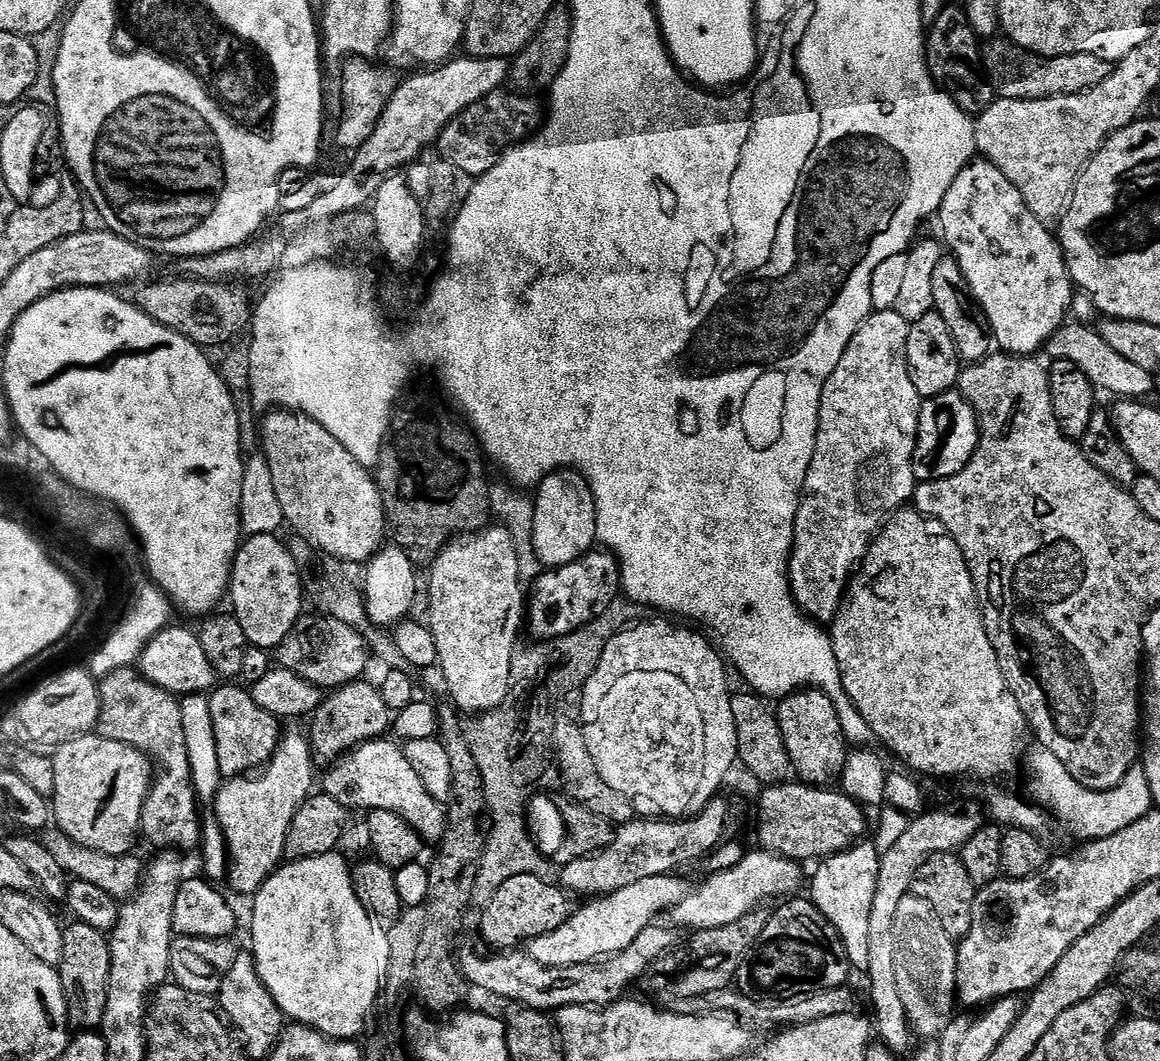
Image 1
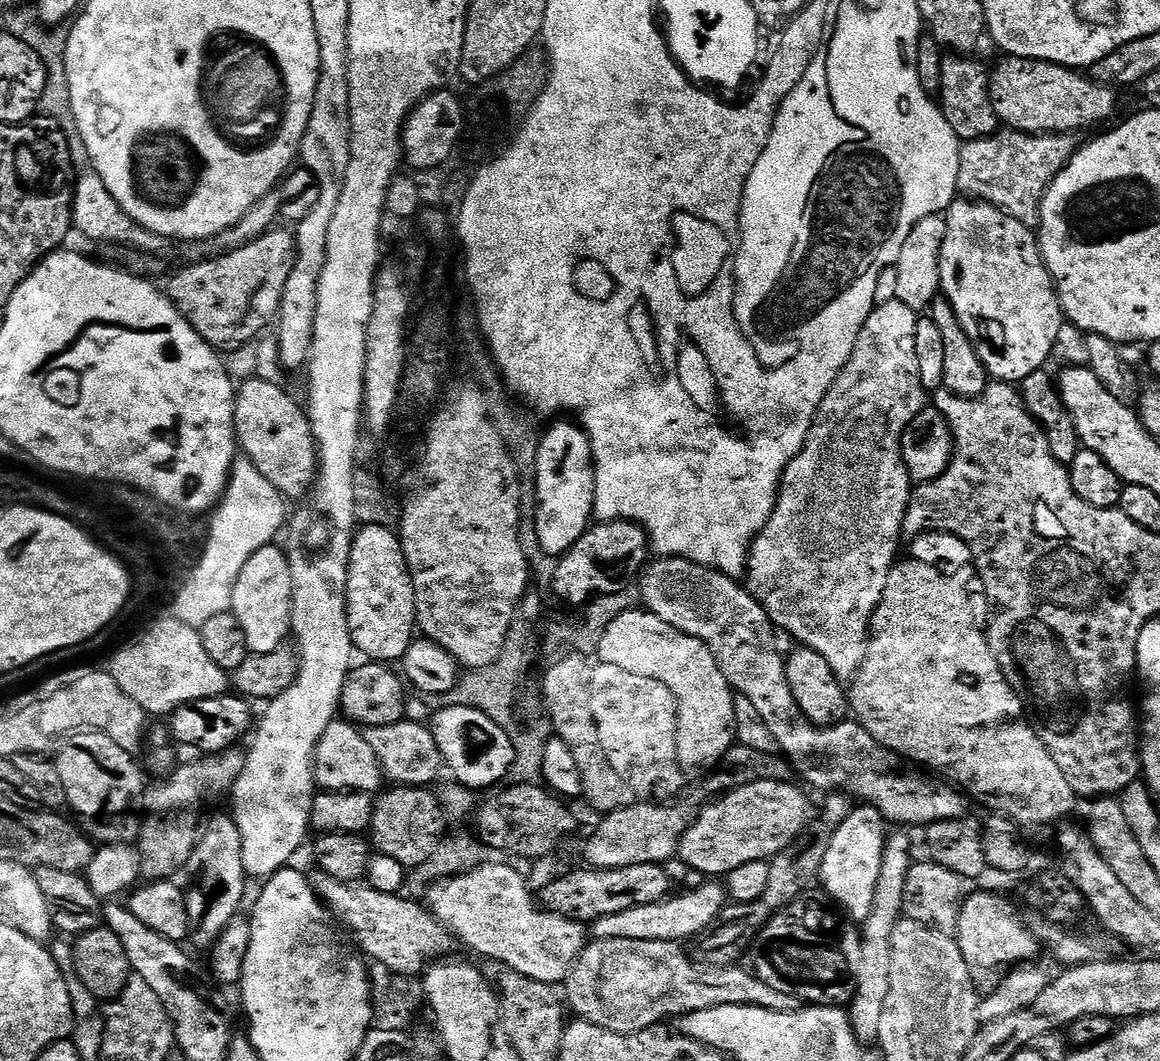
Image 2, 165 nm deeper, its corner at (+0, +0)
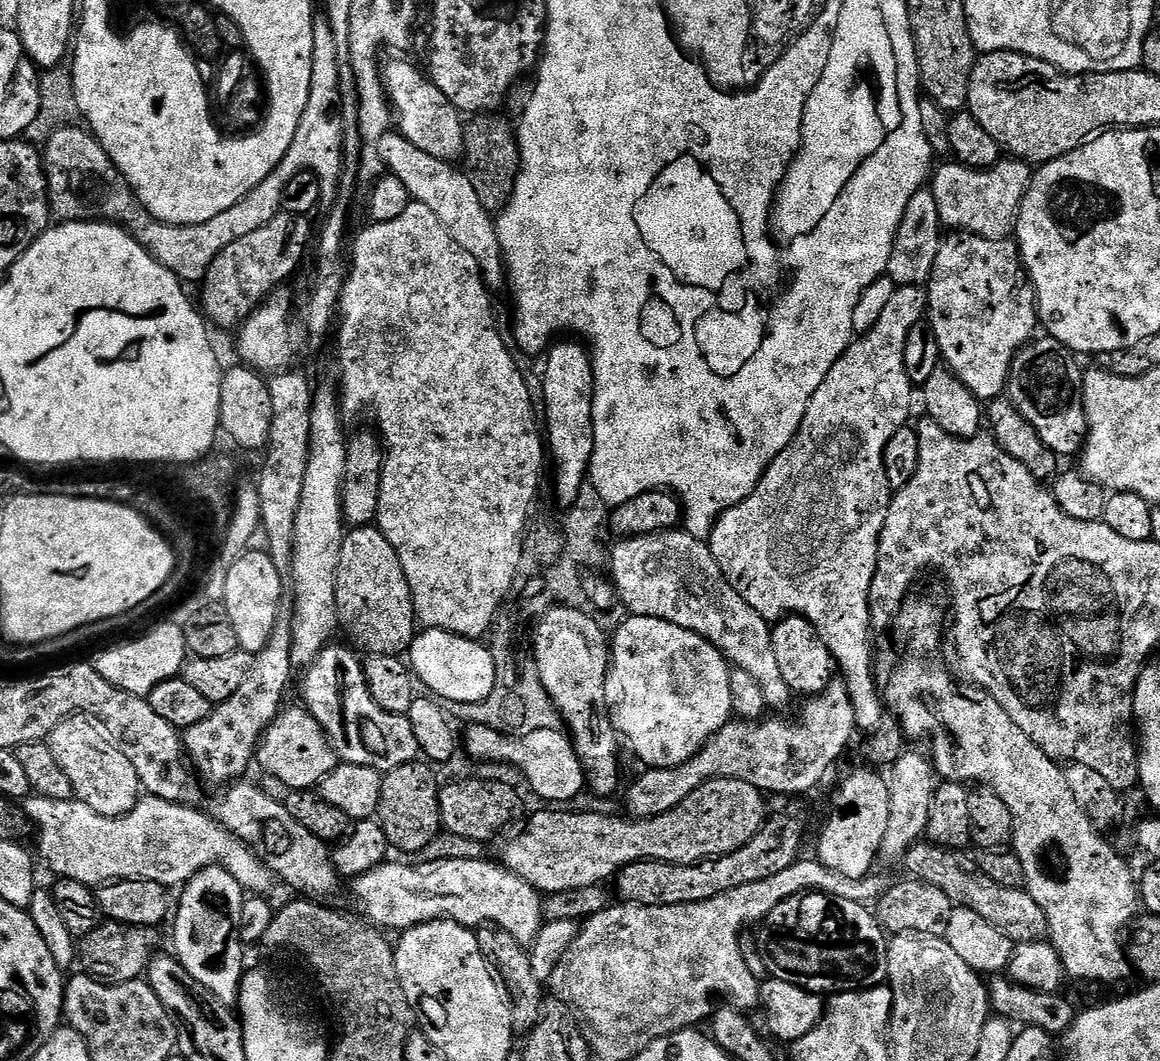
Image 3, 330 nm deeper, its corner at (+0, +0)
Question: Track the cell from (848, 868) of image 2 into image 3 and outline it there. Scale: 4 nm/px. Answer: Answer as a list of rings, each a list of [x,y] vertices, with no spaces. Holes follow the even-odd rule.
[[[860,766],[841,782],[832,800],[836,809],[820,832],[820,863],[846,878],[869,875],[873,871],[872,863],[877,863],[880,854],[882,834],[886,832],[886,821],[890,818],[890,794],[887,779],[876,772],[879,771]]]

